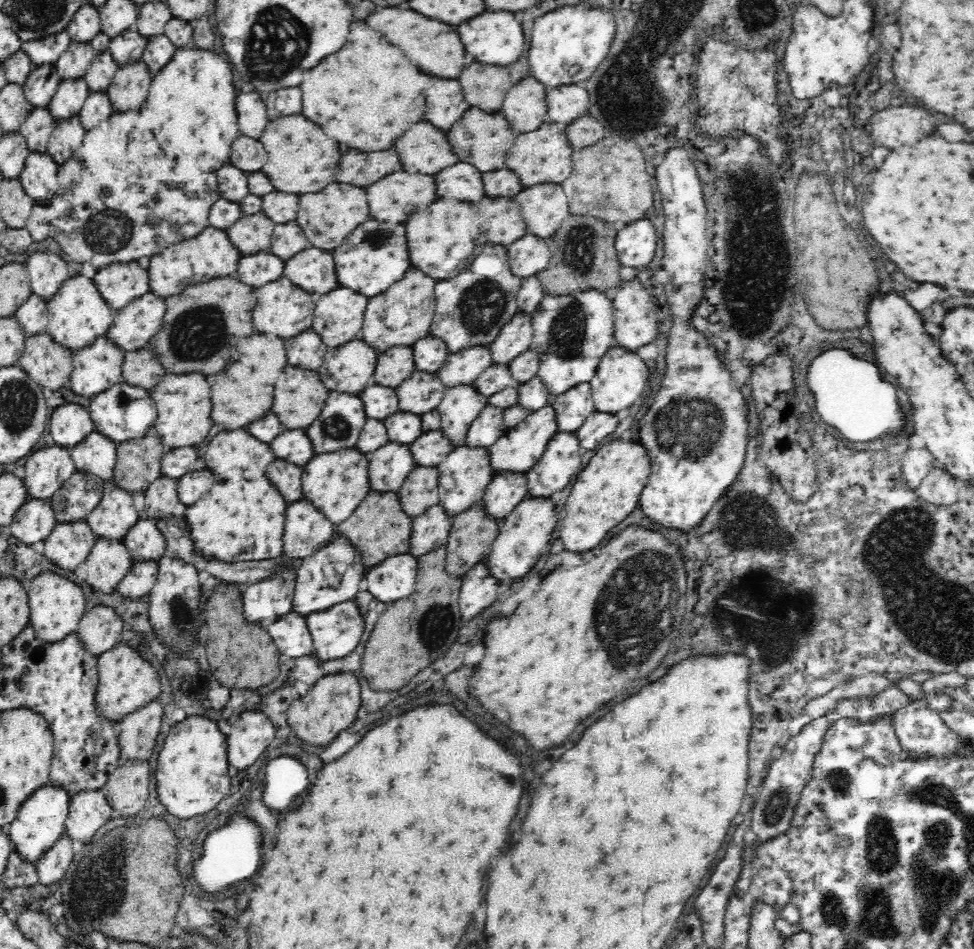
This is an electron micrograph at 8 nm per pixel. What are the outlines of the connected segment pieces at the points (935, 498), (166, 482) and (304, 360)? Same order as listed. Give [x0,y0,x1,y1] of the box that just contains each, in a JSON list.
[[917,468,958,508],[146,478,180,523],[286,330,326,370]]

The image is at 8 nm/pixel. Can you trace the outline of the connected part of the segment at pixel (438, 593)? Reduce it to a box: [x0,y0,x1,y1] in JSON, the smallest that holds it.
[358,547,461,692]

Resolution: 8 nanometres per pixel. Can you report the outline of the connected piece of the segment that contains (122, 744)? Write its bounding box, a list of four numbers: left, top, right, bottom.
[117,700,162,763]

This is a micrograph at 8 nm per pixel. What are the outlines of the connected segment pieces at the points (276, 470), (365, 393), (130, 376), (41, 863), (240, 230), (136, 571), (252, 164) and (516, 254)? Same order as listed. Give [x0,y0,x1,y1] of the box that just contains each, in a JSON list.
[[268,460,302,504],[358,384,398,420],[122,348,164,390],[34,835,75,886],[227,216,274,254],[116,562,158,602],[230,135,266,173],[506,236,553,280]]

